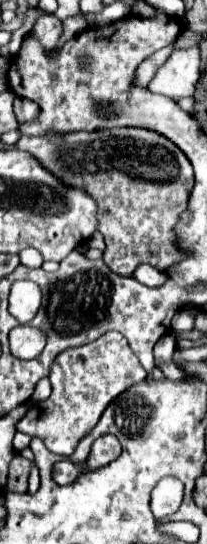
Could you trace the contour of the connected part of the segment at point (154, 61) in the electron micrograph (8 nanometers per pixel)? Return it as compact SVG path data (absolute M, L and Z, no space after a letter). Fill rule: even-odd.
M173 45L161 49L161 51L157 51L155 55L151 55L149 59L145 59L145 61L139 65L139 69L137 69L135 83L137 83L139 87L147 87L149 81L153 79L153 75L157 73L157 69L159 69L167 59L169 59L171 53L173 53Z

